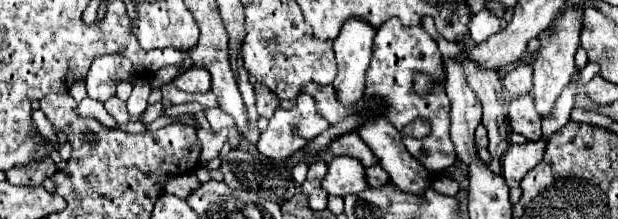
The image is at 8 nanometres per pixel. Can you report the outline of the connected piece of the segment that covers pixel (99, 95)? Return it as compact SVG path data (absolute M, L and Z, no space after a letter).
M121 54L99 56L89 68L89 74L85 78L85 88L89 98L97 102L105 102L115 94L115 86L121 80L135 82L131 62Z

